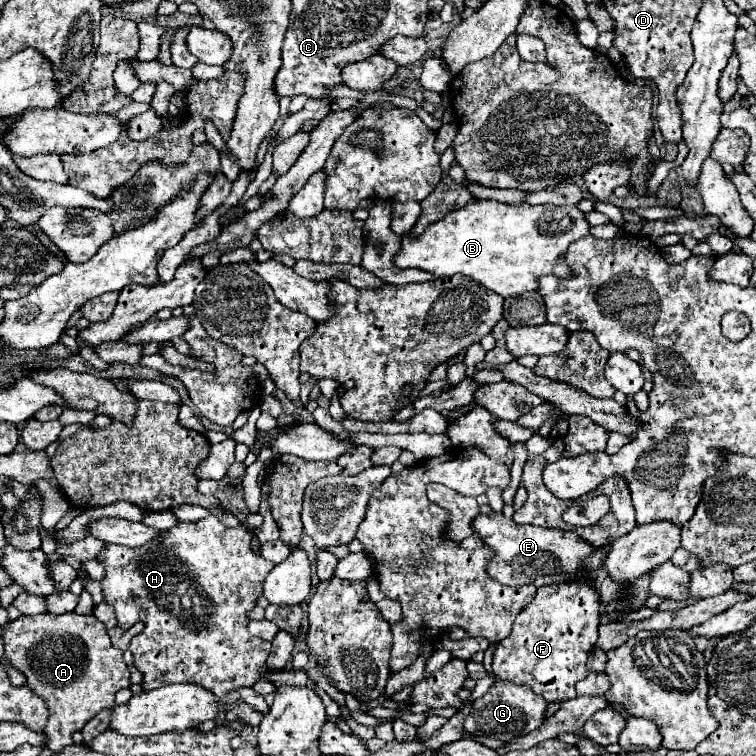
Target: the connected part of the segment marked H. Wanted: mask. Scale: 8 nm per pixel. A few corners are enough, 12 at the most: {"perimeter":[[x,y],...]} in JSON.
{"perimeter":[[214,514],[106,544],[104,602],[144,690],[260,680],[274,564]]}

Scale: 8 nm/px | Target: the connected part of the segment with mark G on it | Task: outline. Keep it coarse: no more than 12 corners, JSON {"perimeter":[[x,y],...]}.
{"perimeter":[[496,678],[464,720],[504,742],[544,722],[546,700]]}

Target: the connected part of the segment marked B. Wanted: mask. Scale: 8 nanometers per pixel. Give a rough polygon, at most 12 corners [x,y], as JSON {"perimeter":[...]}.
{"perimeter":[[472,200],[402,236],[398,268],[502,298],[570,276],[576,206]]}

